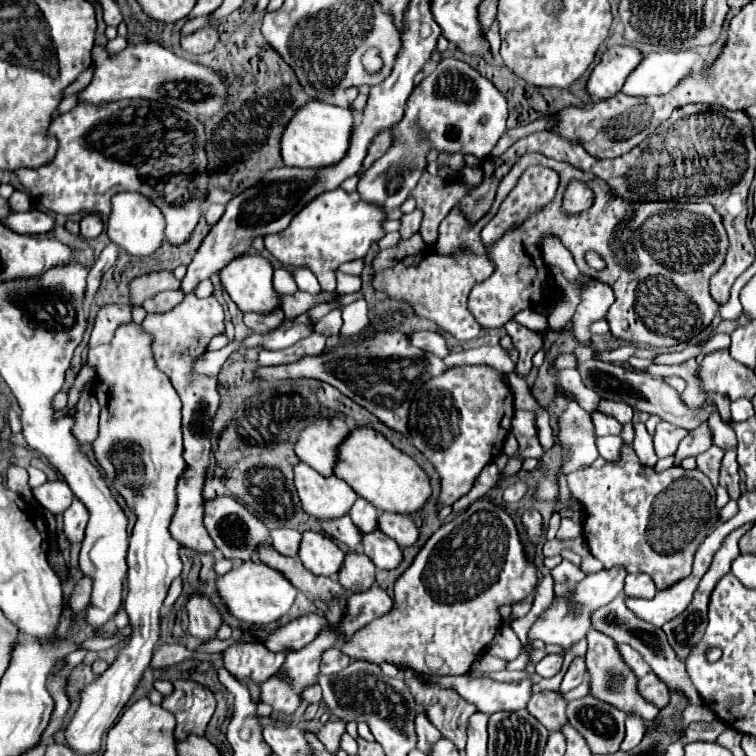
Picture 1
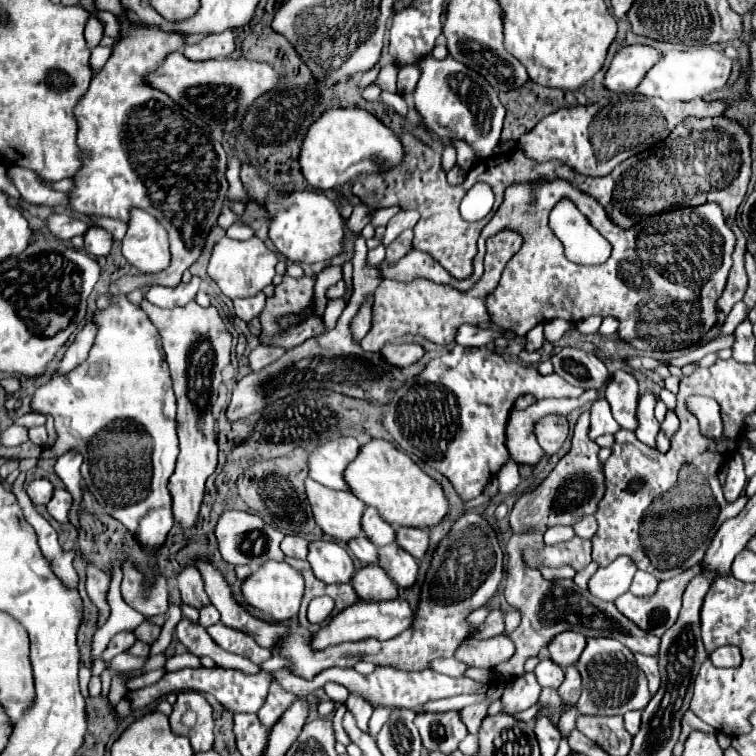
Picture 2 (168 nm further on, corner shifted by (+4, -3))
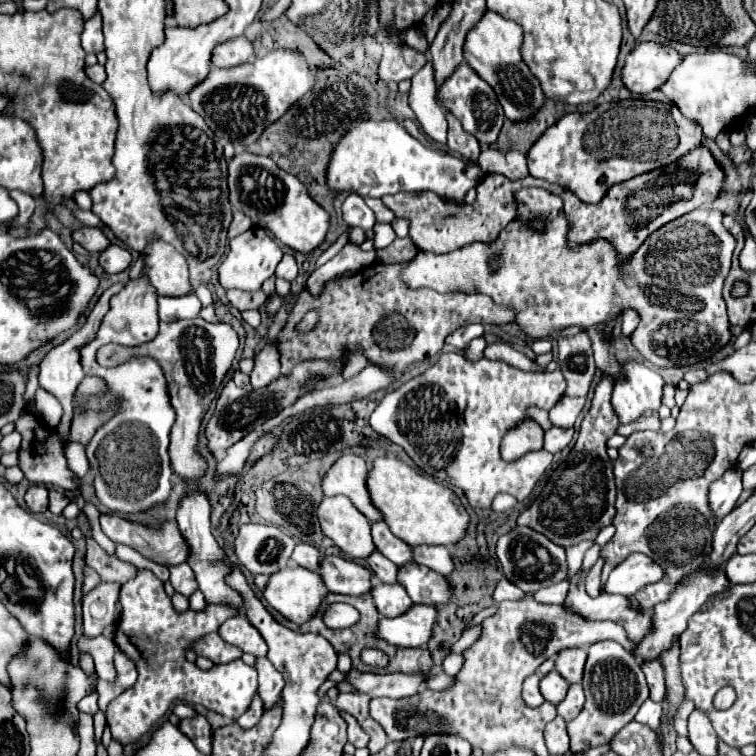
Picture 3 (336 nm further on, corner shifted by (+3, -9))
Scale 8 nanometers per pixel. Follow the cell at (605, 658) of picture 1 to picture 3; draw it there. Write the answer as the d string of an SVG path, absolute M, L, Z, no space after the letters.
M603 640L589 646L589 656L583 672L581 684L585 686L585 706L577 718L567 722L567 732L571 738L571 754L581 754L585 748L601 746L611 740L611 736L631 722L649 698L649 688L645 676L631 652L627 652L619 642Z

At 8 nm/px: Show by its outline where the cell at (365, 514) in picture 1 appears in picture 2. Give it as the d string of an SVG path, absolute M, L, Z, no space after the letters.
M366 508L364 516L362 516L362 532L366 538L370 538L370 542L374 542L378 548L382 546L388 546L388 544L394 544L394 534L396 530L384 522L378 512L374 508Z

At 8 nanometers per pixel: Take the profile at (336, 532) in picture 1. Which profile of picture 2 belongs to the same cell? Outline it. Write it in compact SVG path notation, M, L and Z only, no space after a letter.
M360 536L356 540L350 540L348 546L354 552L354 556L360 558L364 564L378 564L378 548L368 538Z

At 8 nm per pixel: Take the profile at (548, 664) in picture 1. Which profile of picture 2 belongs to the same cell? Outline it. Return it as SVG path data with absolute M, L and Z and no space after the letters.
M544 658L536 666L534 674L544 688L558 688L564 682L564 670L558 664L554 664L550 658Z

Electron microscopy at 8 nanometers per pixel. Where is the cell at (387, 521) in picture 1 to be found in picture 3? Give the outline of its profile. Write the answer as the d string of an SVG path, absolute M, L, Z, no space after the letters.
M413 546L411 552L417 564L423 564L439 574L449 574L453 570L453 562L445 546Z

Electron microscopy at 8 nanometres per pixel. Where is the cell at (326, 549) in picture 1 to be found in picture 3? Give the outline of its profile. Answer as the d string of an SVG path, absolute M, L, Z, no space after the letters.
M323 556L319 574L329 592L359 596L371 590L369 570L343 556Z

